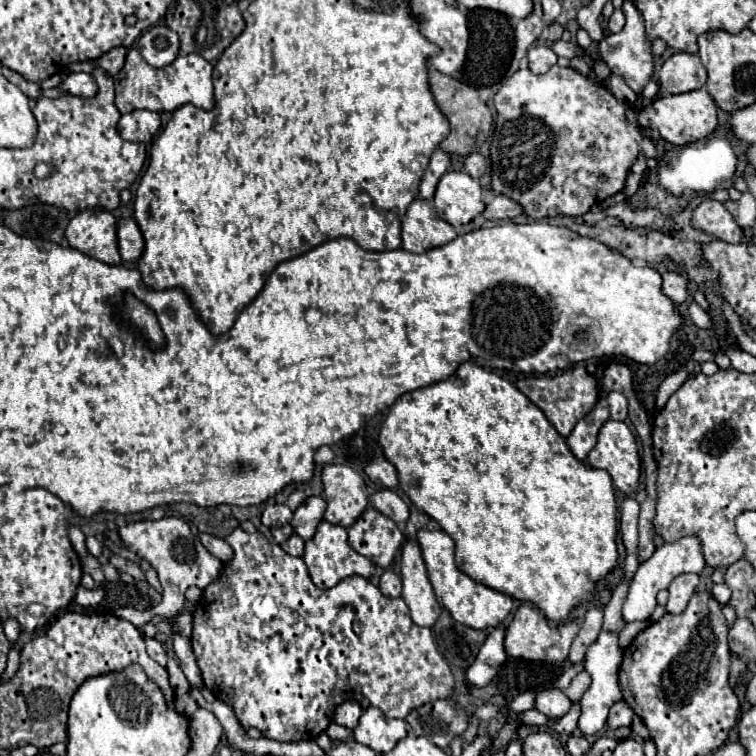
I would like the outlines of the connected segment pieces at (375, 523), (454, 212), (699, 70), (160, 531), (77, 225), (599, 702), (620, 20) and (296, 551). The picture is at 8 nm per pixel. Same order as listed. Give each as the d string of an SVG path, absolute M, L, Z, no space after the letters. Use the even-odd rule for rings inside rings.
M371 505L349 527L349 545L369 557L379 567L389 567L397 549L401 547L403 533L395 521L381 515Z
M447 171L435 191L435 209L453 227L461 227L485 209L479 181L463 171Z
M675 53L663 63L659 71L659 85L663 91L671 95L699 89L705 83L707 83L707 73L705 67L701 65L699 55Z
M163 517L159 521L137 521L137 523L129 523L125 527L119 529L121 541L123 545L137 553L139 557L147 559L157 575L163 588L162 600L154 608L139 611L134 607L121 607L117 610L117 617L130 621L139 628L156 615L167 615L173 617L175 613L183 611L185 605L185 597L183 593L187 591L187 587L195 585L195 587L207 587L213 579L217 579L217 575L221 573L221 561L215 559L197 539L197 535L191 533L189 525L181 519L181 517Z
M107 209L79 211L67 231L67 241L73 249L95 257L109 265L121 265L117 247L117 219Z
M601 629L597 641L591 643L585 651L585 671L591 675L591 685L579 701L581 715L579 715L577 727L583 735L595 735L597 731L601 731L607 721L609 707L623 699L619 689L619 679L617 679L617 671L621 667L621 655L623 655L623 649L619 647L619 631L609 631L609 629Z
M615 9L609 19L609 31L617 33L623 29L623 25L625 25L625 13L623 13L623 9Z
M293 533L285 543L281 543L281 549L293 557L301 557L303 555L303 539Z

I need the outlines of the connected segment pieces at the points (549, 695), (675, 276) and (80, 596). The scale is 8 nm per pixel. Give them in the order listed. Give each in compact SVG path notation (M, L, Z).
M547 689L541 691L535 699L535 709L539 709L541 713L549 715L549 717L563 717L569 713L571 709L571 699L559 691L559 689Z
M663 273L663 291L675 305L687 301L687 279L679 273Z
M83 586L77 588L74 600L77 604L83 607L97 607L105 597L103 587L97 589L85 589Z

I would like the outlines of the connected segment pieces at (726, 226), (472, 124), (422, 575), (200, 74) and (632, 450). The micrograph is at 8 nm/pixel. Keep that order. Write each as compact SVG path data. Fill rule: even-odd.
M705 199L693 213L693 227L723 239L727 243L741 243L743 229L737 225L735 217L725 209L723 203L715 199Z
M429 67L429 83L431 83L431 91L435 95L435 101L439 105L439 109L443 111L443 115L449 119L451 125L451 133L447 139L441 141L441 149L447 153L455 153L455 155L471 155L473 151L477 151L483 143L487 141L491 129L493 129L493 115L487 107L487 103L483 103L479 99L479 93L475 87L469 87L449 75L443 75L439 71L435 71L433 67Z
M409 539L403 545L401 579L403 579L403 595L401 597L409 605L411 619L419 627L433 627L435 621L439 619L441 607L439 607L433 587L429 583L419 545L413 539Z
M129 49L127 61L115 79L115 91L117 91L115 105L121 113L129 113L133 109L149 109L159 113L175 111L177 107L183 107L187 103L209 111L215 107L211 73L213 73L213 65L197 53L179 55L171 65L157 69L145 63L145 59L139 55L137 49Z
M609 419L601 427L597 445L587 455L587 463L595 469L607 471L621 493L635 497L641 465L635 437L623 421Z

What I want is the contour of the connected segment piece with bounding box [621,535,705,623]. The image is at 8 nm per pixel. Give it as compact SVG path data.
M687 535L687 537L677 539L677 543L665 543L663 547L657 547L653 557L639 567L639 571L637 571L637 575L629 587L629 593L627 593L625 603L621 607L623 621L631 623L631 621L649 619L655 605L657 605L657 593L661 589L667 589L675 575L701 573L703 569L705 569L705 559L703 559L703 551L701 551L701 541L695 535Z

